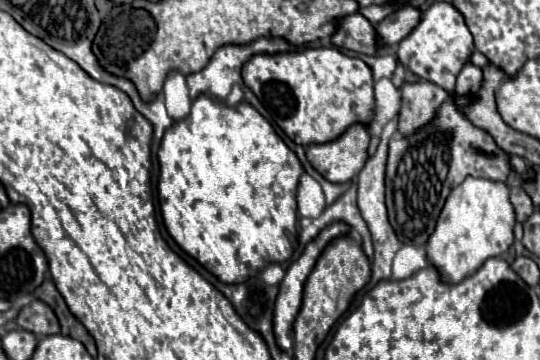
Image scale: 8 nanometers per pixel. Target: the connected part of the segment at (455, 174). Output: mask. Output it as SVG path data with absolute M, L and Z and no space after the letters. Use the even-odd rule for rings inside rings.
M458 96L456 102L446 100L434 122L426 124L412 136L390 140L386 168L386 206L388 220L402 244L424 246L428 242L448 194L466 176L504 182L510 174L510 164L506 162L508 154L496 146L488 132L476 128L470 120L464 118L460 110L464 104L468 104L466 96ZM480 150L492 152L494 158L480 156Z

